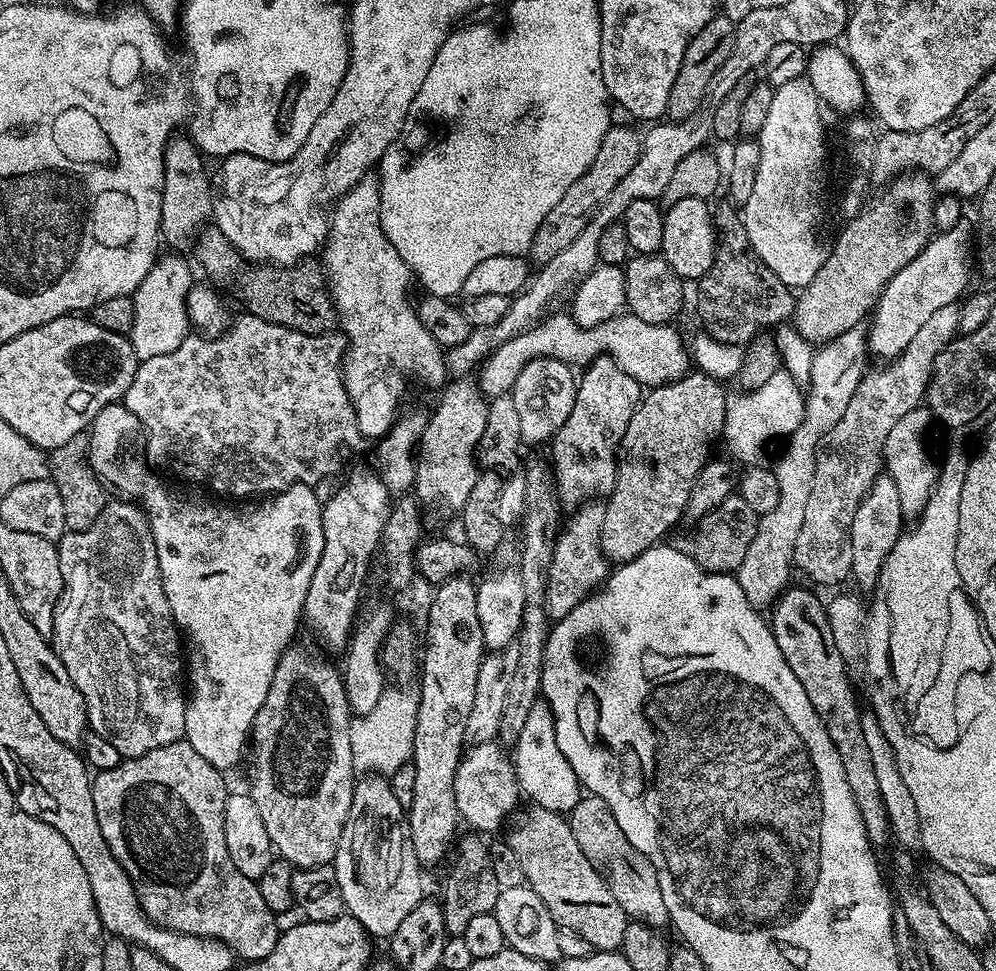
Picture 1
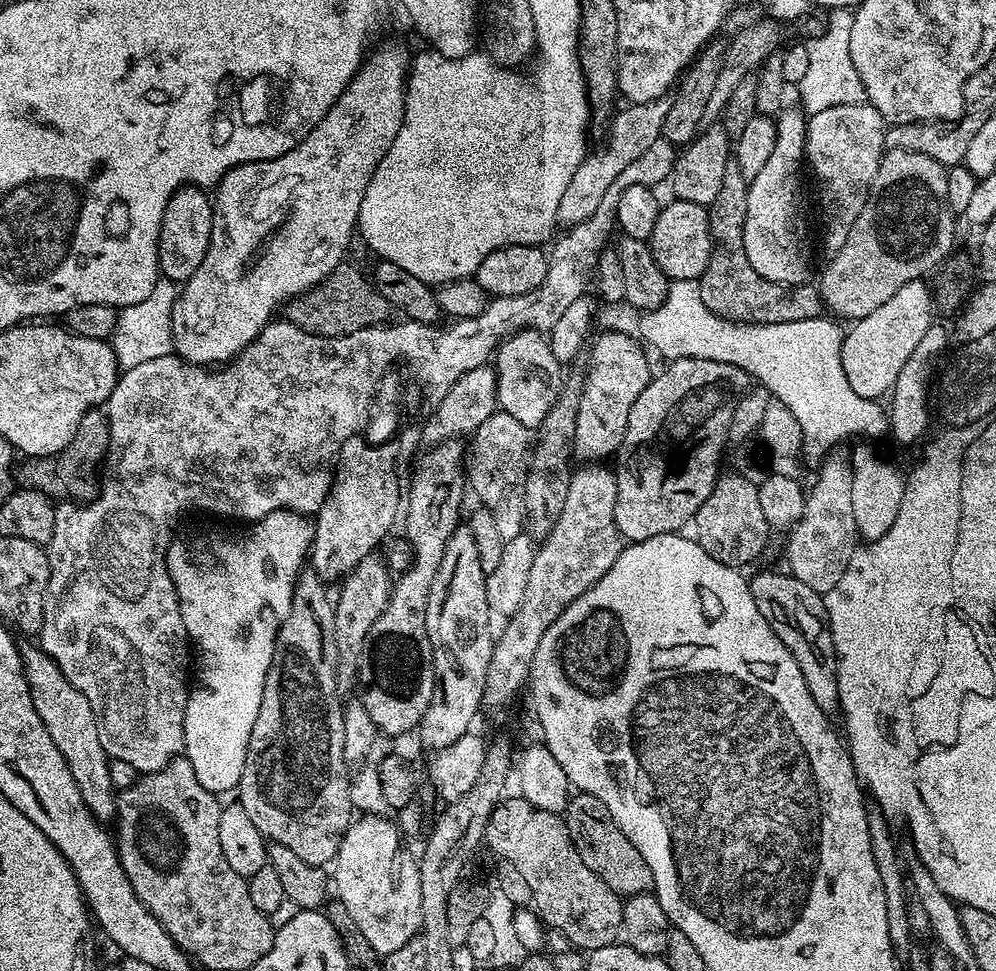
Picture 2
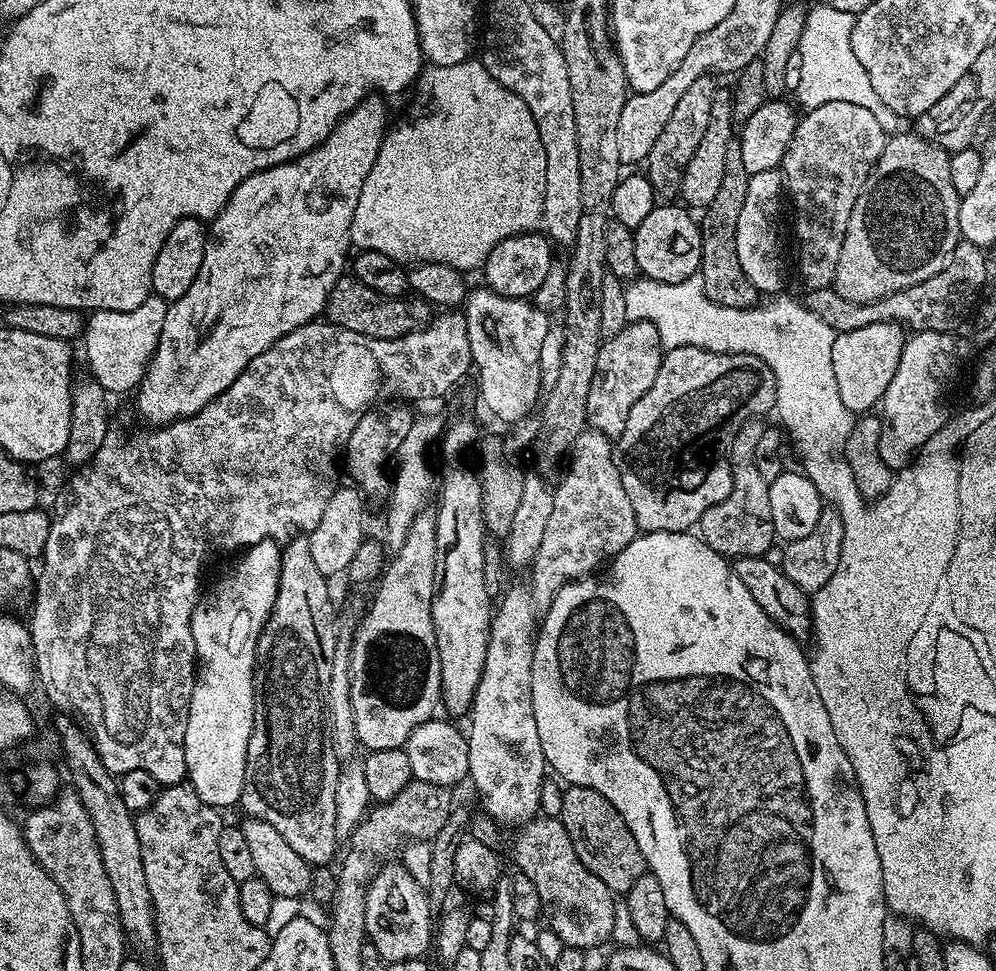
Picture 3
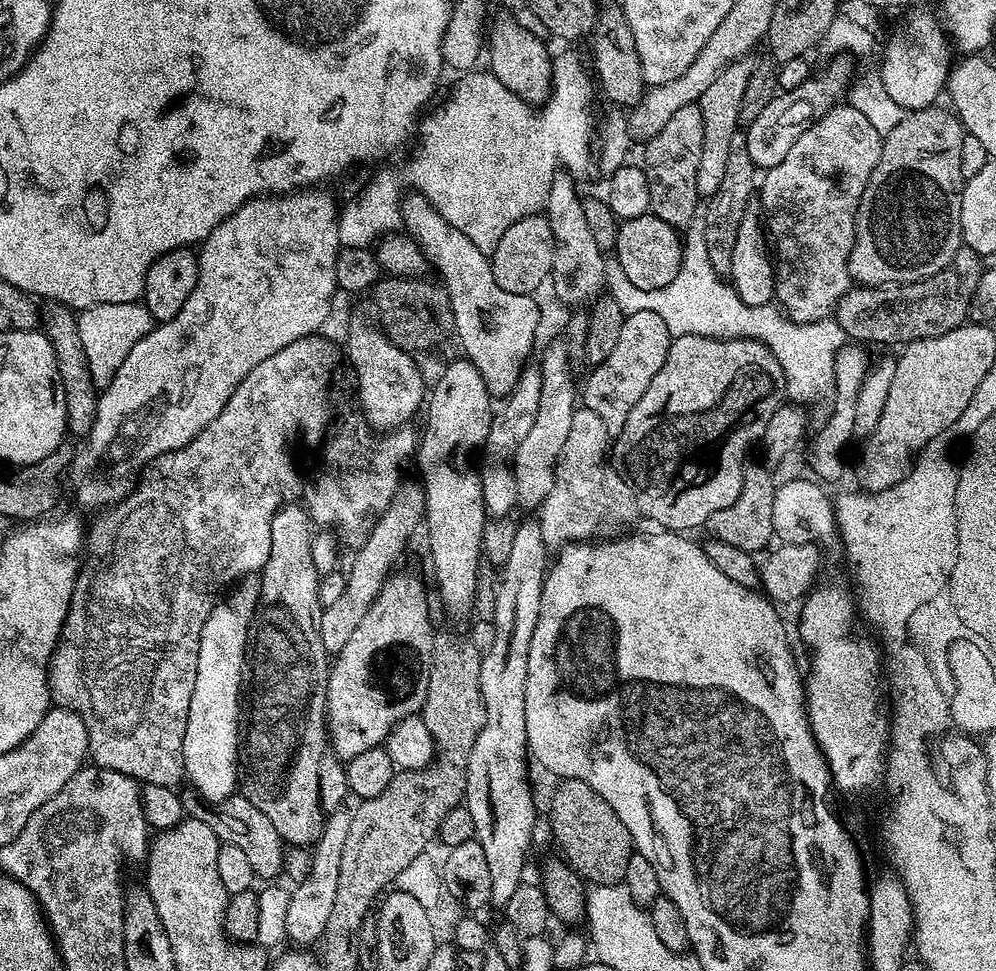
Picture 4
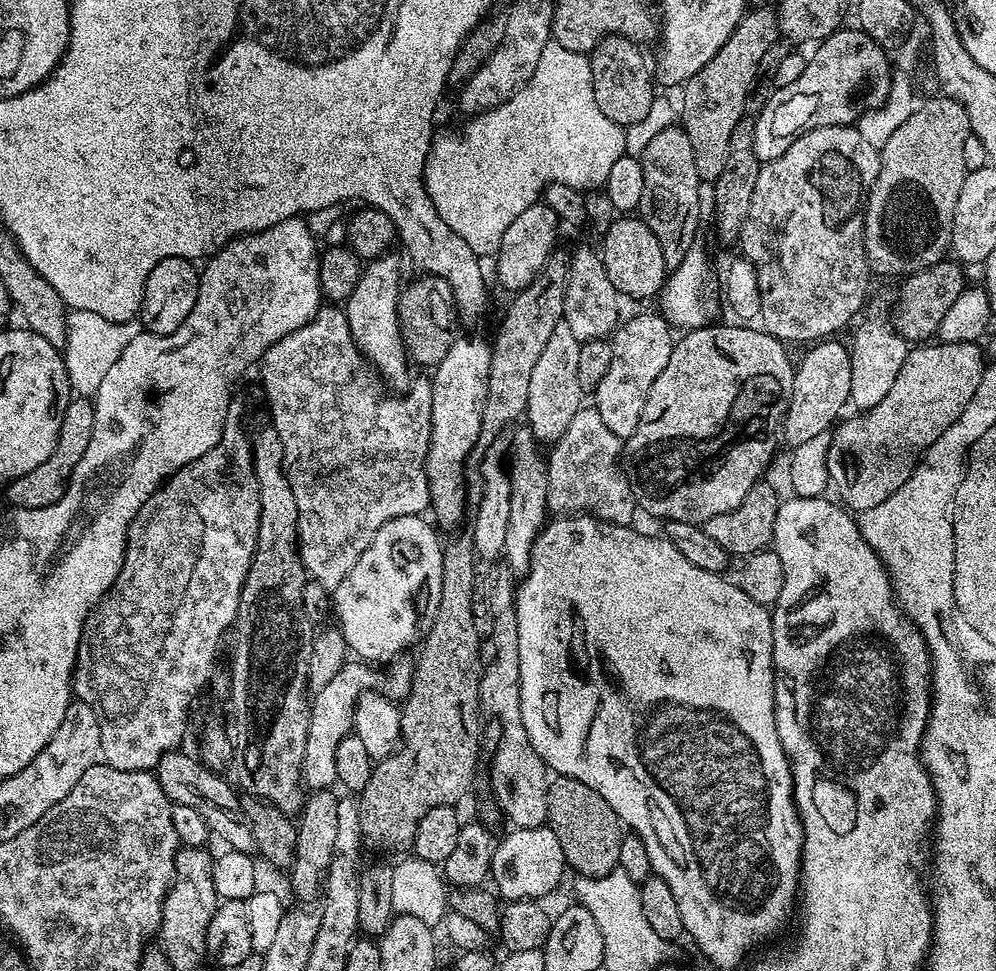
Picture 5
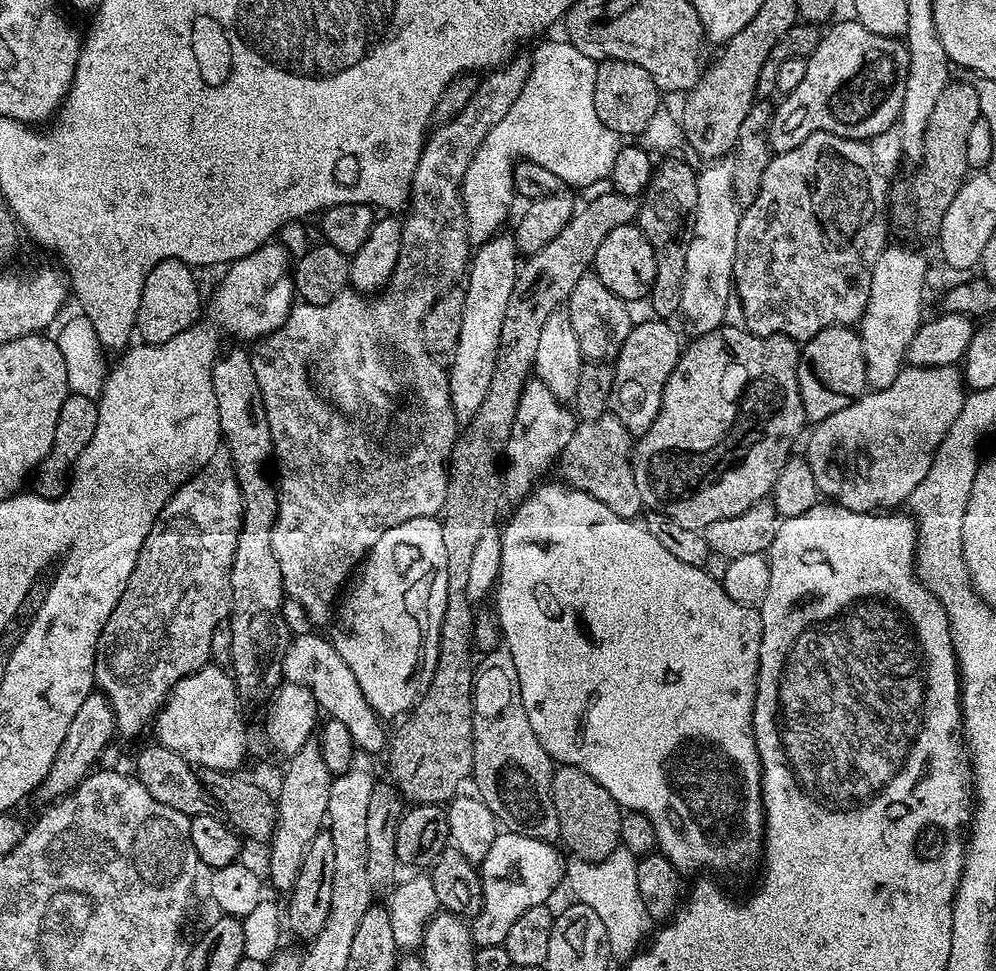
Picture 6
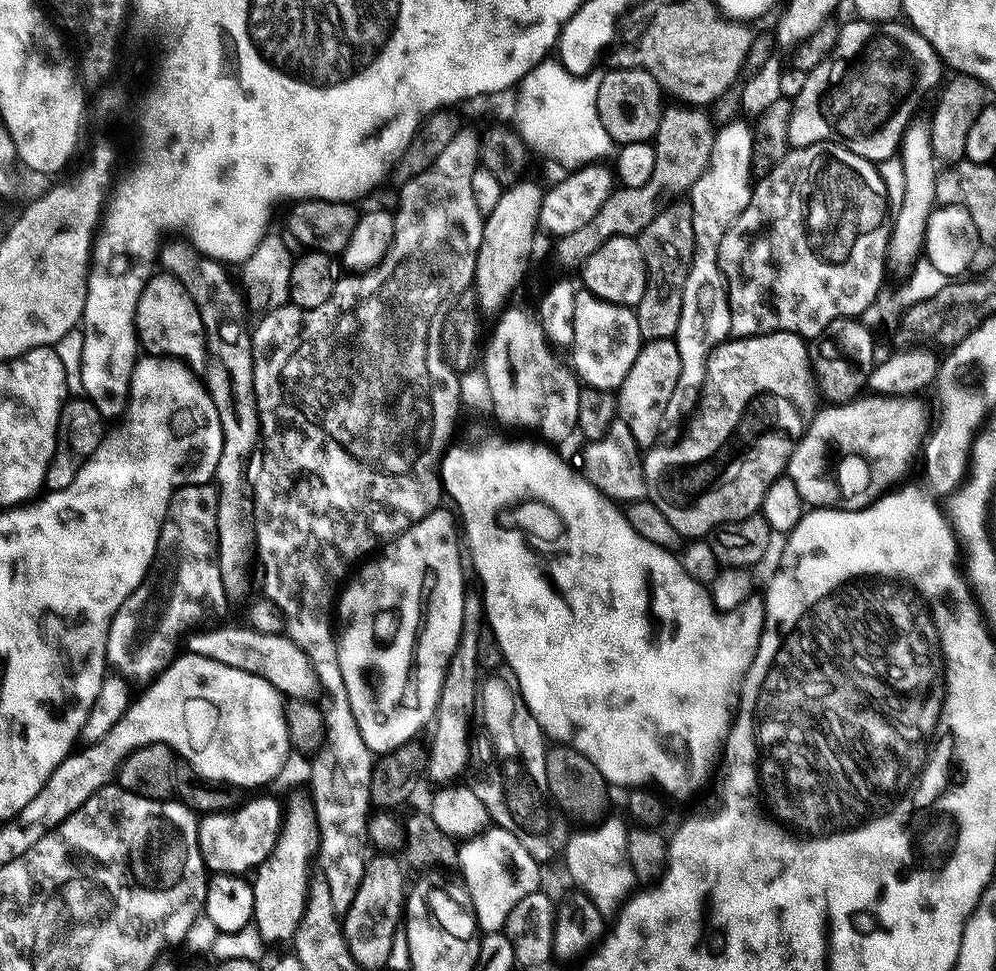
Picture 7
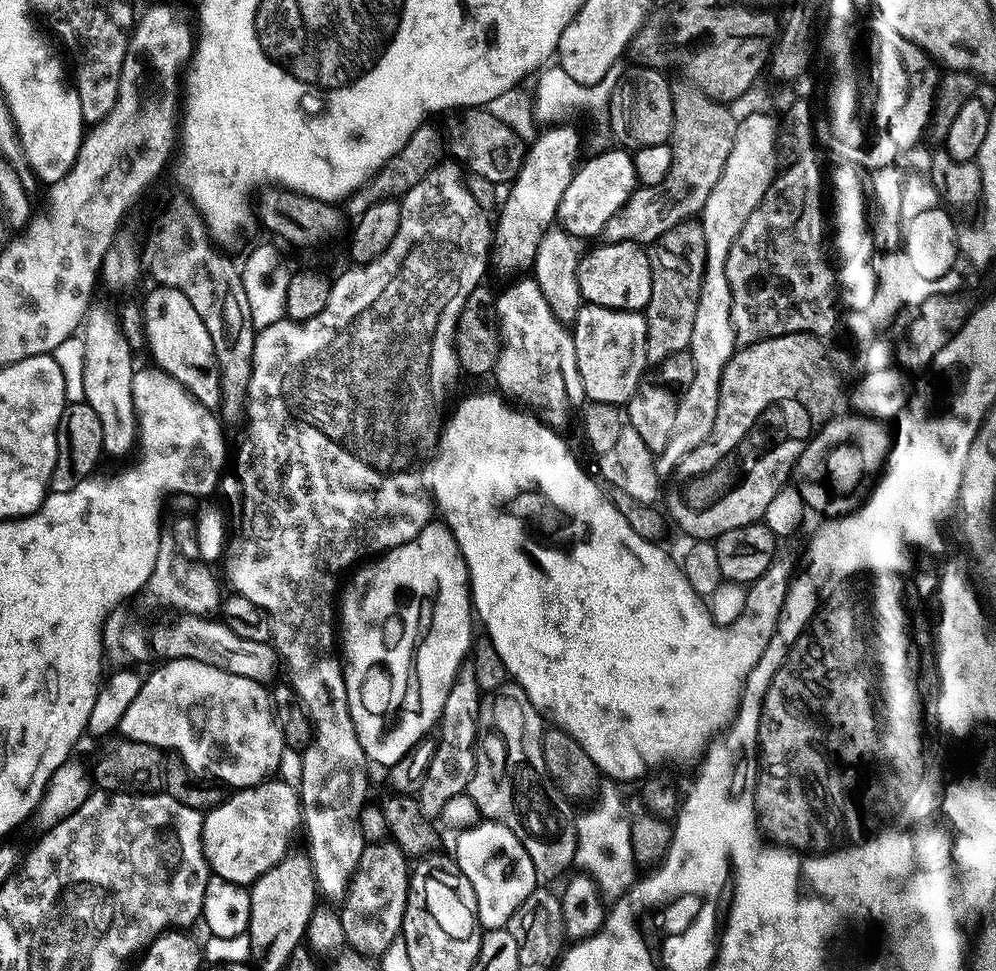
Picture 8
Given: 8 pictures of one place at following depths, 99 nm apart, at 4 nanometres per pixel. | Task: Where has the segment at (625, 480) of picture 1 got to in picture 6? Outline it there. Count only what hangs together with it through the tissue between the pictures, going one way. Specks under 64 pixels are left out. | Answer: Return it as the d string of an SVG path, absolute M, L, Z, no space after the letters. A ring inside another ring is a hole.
M721 326L709 333L695 337L692 345L685 347L680 353L678 362L666 382L666 390L662 390L662 406L658 410L658 416L650 425L650 430L642 434L635 441L632 453L632 473L634 474L634 486L638 486L641 505L653 512L661 512L662 515L674 518L678 526L686 526L702 530L710 526L710 522L718 522L722 518L734 518L734 514L742 514L742 510L750 510L754 502L765 499L773 491L775 480L783 464L793 455L792 447L800 436L800 431L806 427L804 419L804 407L802 406L802 394L798 390L798 362L800 361L800 348L797 341L788 336L756 336L743 326L728 328Z

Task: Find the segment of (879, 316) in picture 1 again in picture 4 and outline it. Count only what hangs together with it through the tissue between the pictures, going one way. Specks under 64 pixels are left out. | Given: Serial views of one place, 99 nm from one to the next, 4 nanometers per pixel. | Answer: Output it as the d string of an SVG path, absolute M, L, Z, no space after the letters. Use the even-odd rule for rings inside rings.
M847 344L841 347L835 356L832 414L825 422L824 428L819 430L812 444L812 468L821 481L836 482L844 472L841 454L850 440L855 437L855 407L858 392L870 371L870 363L868 364L868 356L865 352L867 351L861 345Z

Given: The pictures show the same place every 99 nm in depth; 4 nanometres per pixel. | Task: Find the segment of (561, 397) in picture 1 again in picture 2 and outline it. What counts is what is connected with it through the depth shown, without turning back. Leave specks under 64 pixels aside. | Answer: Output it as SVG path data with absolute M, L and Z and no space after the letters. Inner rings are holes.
M515 332L503 340L494 357L496 369L496 403L506 414L512 414L529 429L546 418L550 406L558 398L562 387L562 366L550 350L547 339L539 332Z

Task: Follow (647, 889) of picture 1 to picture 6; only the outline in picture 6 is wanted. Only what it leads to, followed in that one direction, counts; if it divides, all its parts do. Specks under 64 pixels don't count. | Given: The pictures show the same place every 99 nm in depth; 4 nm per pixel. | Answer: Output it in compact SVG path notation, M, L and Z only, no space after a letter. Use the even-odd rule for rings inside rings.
M573 764L557 767L552 774L552 794L560 823L559 839L564 840L563 847L568 847L575 859L601 860L621 847L622 809L586 770L575 768Z

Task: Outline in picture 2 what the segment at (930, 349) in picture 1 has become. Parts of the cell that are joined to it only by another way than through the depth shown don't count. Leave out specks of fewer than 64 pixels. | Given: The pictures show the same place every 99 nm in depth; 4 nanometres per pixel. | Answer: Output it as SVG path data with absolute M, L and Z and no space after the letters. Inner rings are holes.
M825 459L819 465L820 477L804 501L804 517L787 533L787 571L798 582L806 582L810 590L821 594L834 590L838 578L846 574L846 566L850 566L850 558L858 546L854 506L850 503L852 465L847 459L832 459Z

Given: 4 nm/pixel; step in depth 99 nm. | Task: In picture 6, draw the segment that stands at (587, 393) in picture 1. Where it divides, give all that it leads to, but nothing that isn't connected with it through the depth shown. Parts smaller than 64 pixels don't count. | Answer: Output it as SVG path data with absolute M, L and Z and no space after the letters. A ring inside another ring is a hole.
M651 318L633 323L622 350L616 356L613 390L610 399L611 415L618 417L622 426L633 436L639 438L650 430L651 423L658 416L662 406L662 390L674 370L682 351L680 336L664 318Z

